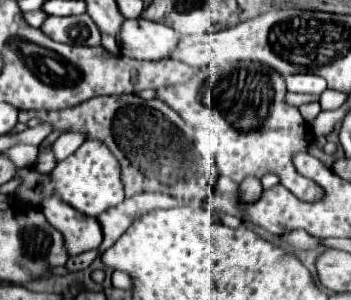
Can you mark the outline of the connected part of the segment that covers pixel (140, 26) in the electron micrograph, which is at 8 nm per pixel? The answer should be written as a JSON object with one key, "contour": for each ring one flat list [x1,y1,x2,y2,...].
{"contour":[[142,18,124,20,120,34,116,36,120,52,134,60,166,60,178,46,176,30]]}

